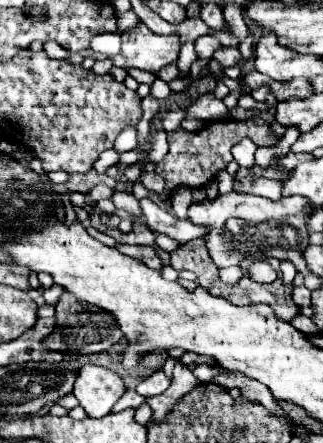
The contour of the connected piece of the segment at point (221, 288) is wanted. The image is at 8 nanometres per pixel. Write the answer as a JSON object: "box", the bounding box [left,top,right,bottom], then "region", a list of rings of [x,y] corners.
{"box":[170,238,232,296],"region":[[[204,238],[186,242],[178,250],[172,252],[170,266],[174,270],[190,270],[198,276],[198,284],[206,288],[214,296],[230,296],[232,290],[218,278],[218,268],[212,262]]]}

